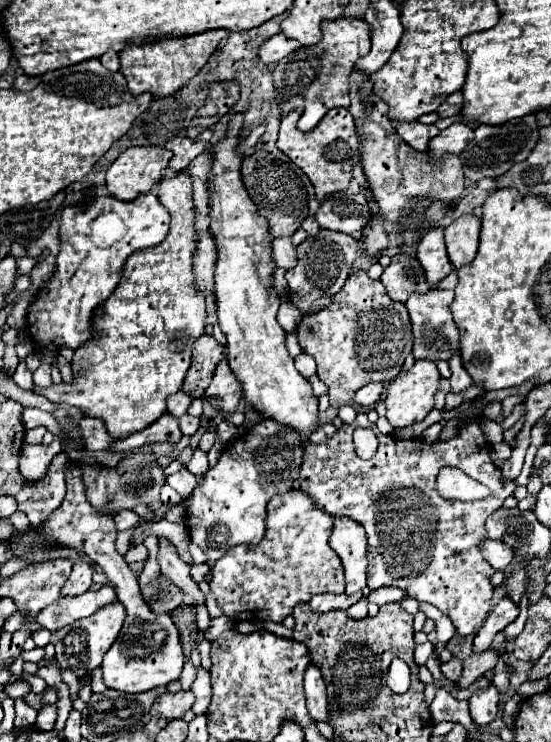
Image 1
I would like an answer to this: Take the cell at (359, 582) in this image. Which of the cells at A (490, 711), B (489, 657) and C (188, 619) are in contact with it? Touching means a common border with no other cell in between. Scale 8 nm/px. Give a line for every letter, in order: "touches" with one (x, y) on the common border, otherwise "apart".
A: apart
B: apart
C: apart

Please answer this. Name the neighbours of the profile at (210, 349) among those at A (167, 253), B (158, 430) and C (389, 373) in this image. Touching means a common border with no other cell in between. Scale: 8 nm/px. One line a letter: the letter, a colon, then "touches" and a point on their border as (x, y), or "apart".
A: touches (191, 359)
B: apart
C: apart

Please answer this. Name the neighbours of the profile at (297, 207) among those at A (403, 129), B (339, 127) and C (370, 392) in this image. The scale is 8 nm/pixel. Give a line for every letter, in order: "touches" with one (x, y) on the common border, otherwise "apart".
A: apart
B: touches (299, 168)
C: apart

